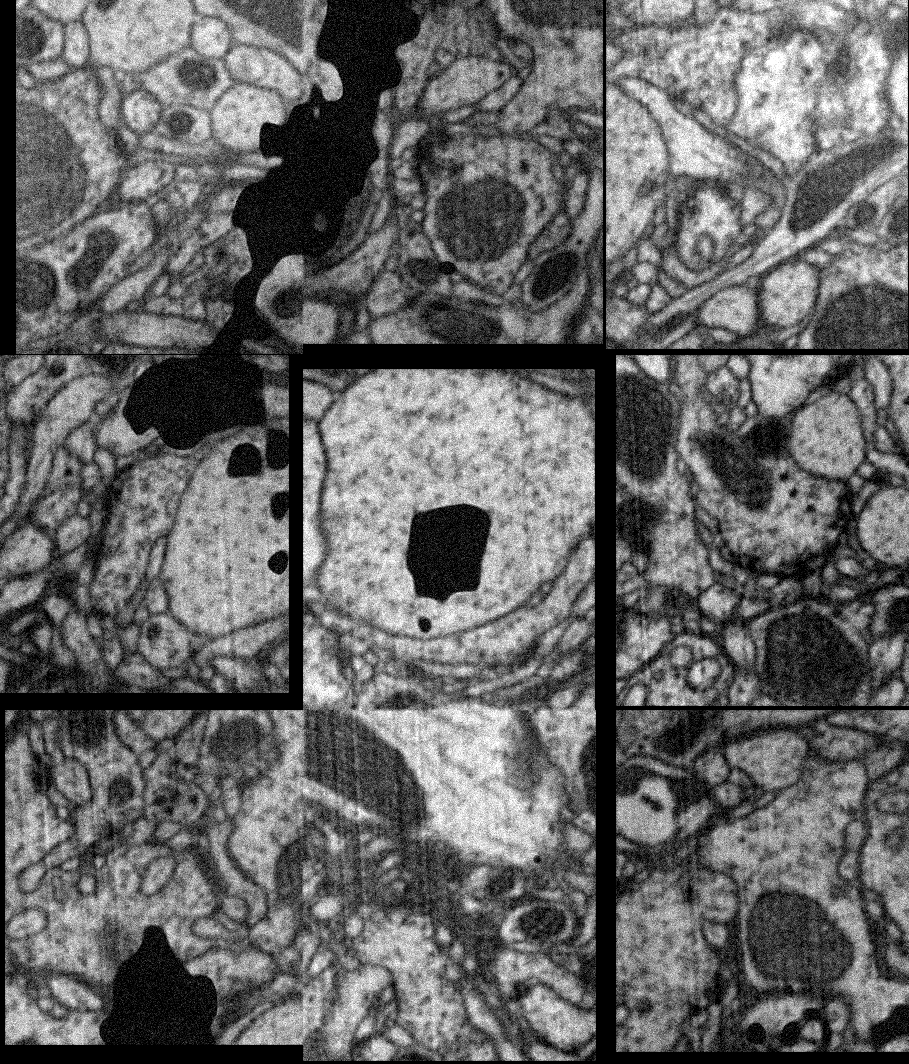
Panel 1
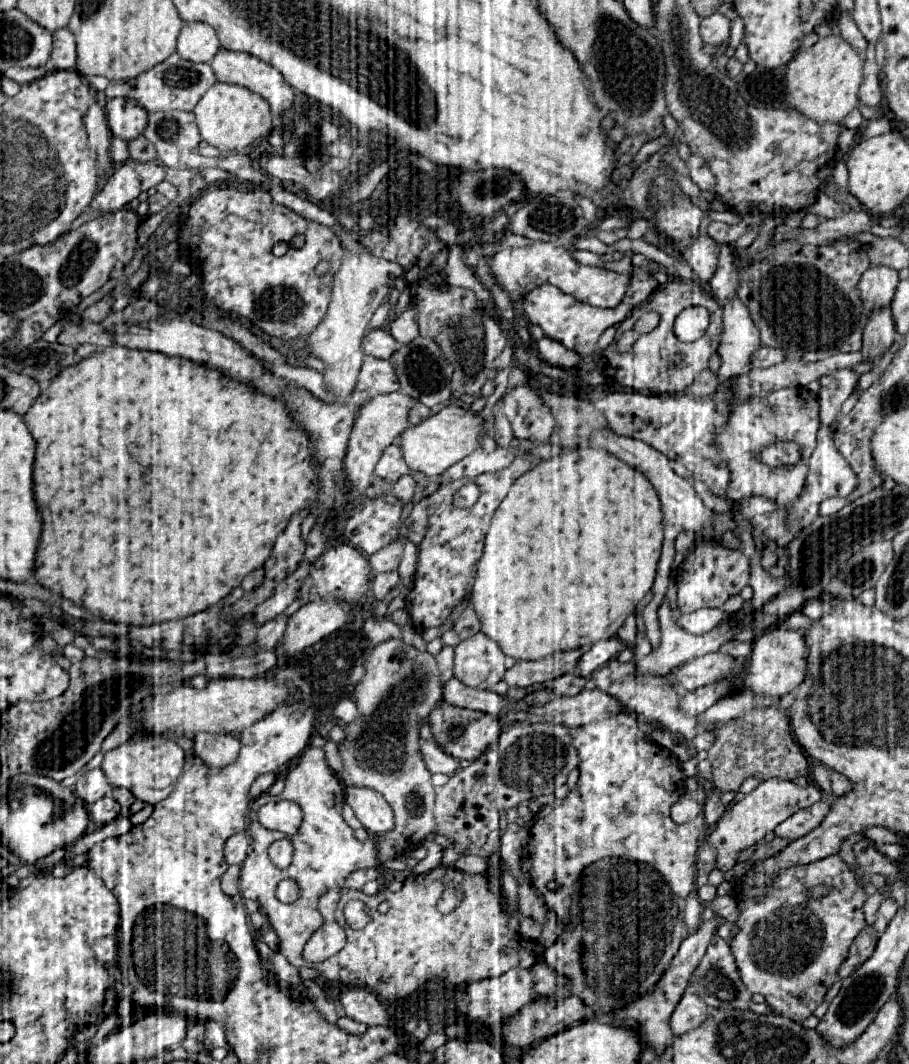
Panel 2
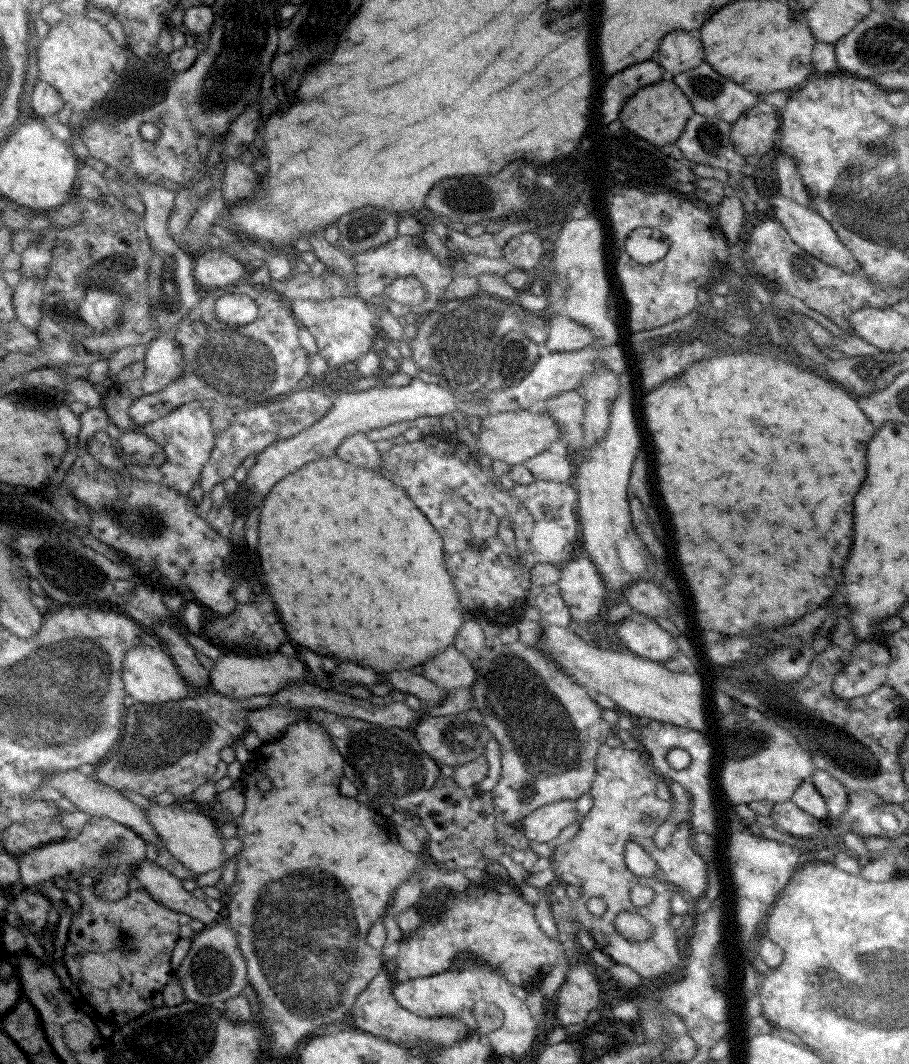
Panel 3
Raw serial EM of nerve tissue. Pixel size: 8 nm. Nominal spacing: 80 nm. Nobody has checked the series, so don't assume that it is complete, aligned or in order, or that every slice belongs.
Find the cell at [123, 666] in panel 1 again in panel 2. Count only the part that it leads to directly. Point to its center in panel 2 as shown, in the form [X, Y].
[455, 692]

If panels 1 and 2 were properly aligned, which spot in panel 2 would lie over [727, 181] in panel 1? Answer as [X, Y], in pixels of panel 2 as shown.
[728, 542]

